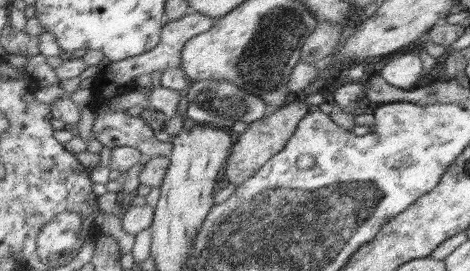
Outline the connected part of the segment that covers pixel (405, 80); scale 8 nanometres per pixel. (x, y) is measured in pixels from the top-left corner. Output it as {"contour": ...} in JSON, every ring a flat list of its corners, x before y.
{"contour":[[404,53,382,66,379,75,392,87,409,90,416,87,416,81,420,79,421,65,418,55]]}

